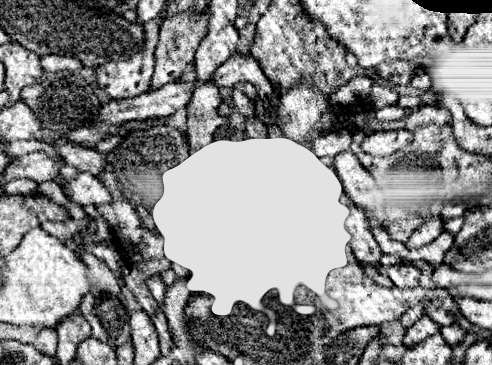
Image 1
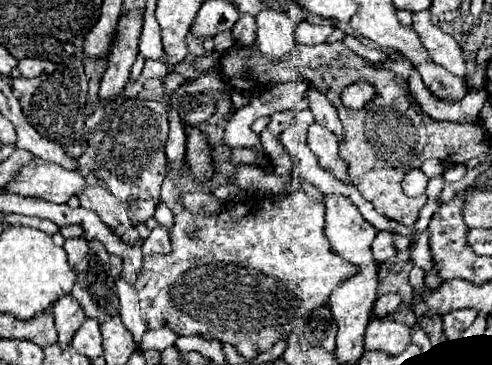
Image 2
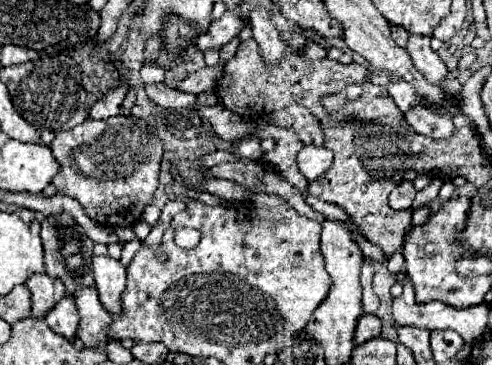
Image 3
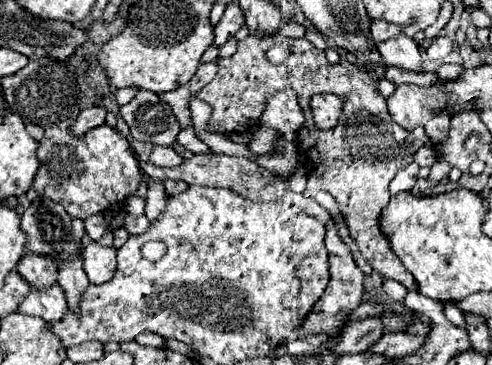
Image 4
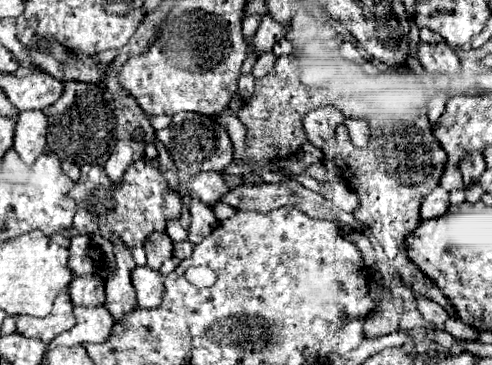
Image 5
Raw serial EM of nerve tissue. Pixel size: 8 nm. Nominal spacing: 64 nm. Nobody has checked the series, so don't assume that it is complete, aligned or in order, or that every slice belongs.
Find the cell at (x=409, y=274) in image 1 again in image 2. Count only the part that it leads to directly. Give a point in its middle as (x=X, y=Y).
(x=383, y=249)

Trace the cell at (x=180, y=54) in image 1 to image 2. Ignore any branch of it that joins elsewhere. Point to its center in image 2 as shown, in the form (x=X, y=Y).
(x=124, y=52)

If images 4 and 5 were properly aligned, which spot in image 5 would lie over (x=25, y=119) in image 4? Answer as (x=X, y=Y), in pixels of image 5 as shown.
(x=63, y=160)

